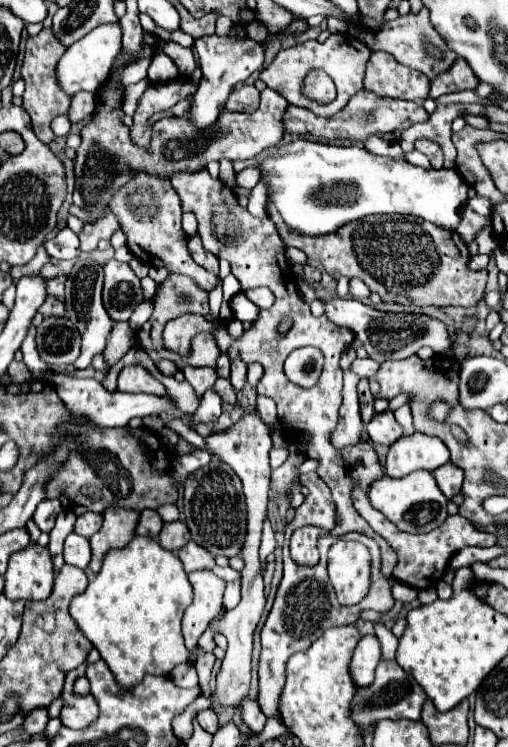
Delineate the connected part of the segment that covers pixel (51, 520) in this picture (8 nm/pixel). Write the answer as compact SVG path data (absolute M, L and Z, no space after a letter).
M43 500L43 502L39 502L39 506L33 514L33 520L35 520L35 524L39 526L41 532L49 532L51 526L55 524L55 518L57 518L59 512L61 512L59 500Z

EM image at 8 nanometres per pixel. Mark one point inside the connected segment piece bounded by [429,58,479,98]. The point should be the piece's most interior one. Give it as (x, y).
(459, 77)

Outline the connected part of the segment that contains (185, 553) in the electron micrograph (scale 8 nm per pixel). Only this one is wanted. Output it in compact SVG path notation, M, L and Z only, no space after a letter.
M193 540L187 542L187 546L183 546L183 550L177 552L177 556L181 558L185 572L203 570L203 568L211 570L215 566L215 556L211 556L207 550L203 550L203 546L195 544Z

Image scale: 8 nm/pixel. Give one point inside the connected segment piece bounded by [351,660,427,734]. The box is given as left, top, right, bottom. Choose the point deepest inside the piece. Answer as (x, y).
(394, 694)

